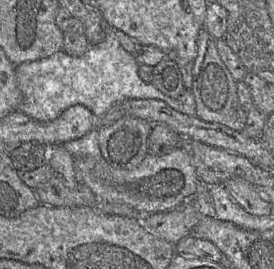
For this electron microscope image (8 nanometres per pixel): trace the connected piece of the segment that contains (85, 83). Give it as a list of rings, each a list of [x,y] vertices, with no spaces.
[[[110,27],[105,40],[92,45],[81,57],[58,51],[47,58],[16,65],[16,77],[22,93],[17,111],[35,120],[48,122],[75,105],[82,105],[95,116],[101,117],[115,105],[127,100],[155,99],[182,113],[180,99],[168,97],[153,84],[142,81],[139,76],[140,64],[134,55],[121,46],[116,31]]]

